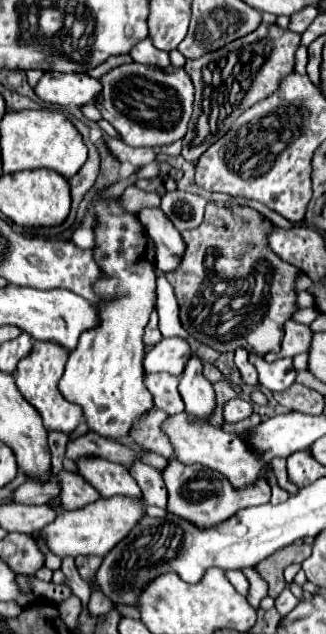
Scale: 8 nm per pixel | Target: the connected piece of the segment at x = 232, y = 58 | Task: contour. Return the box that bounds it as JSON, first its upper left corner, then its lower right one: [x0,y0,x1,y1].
[183,23,301,163]

